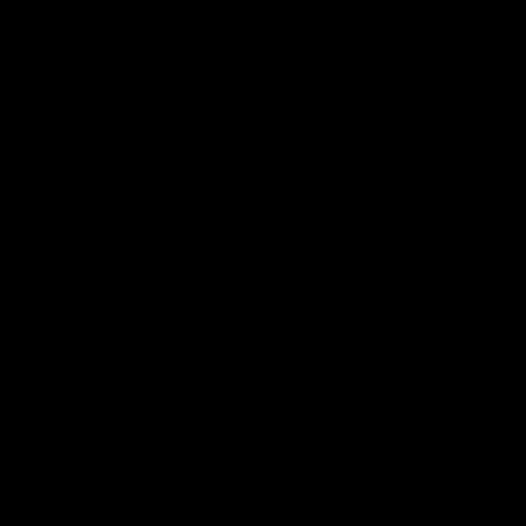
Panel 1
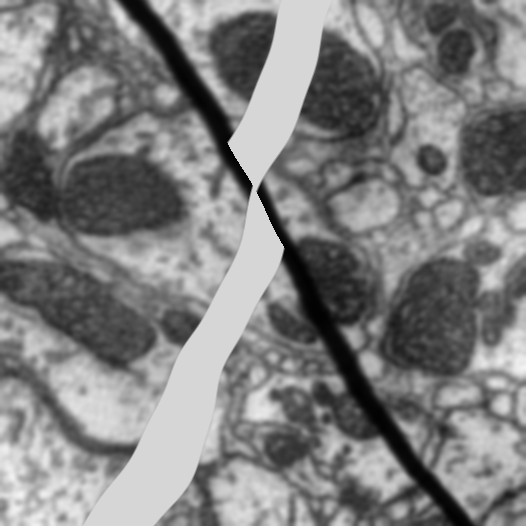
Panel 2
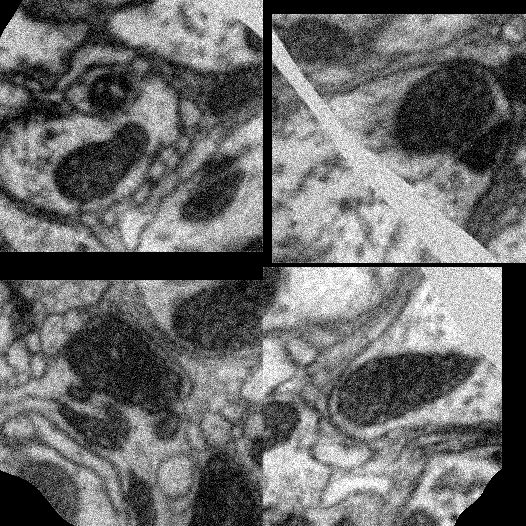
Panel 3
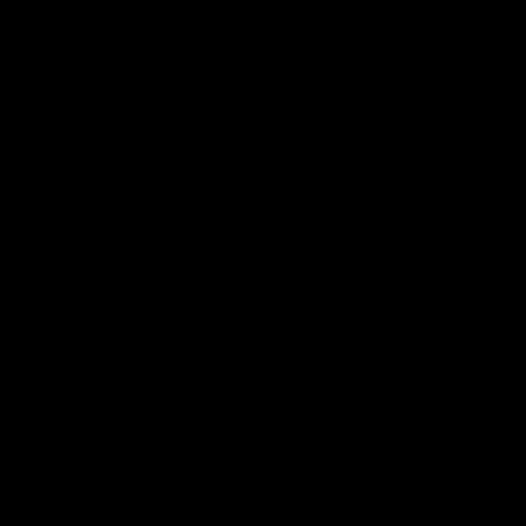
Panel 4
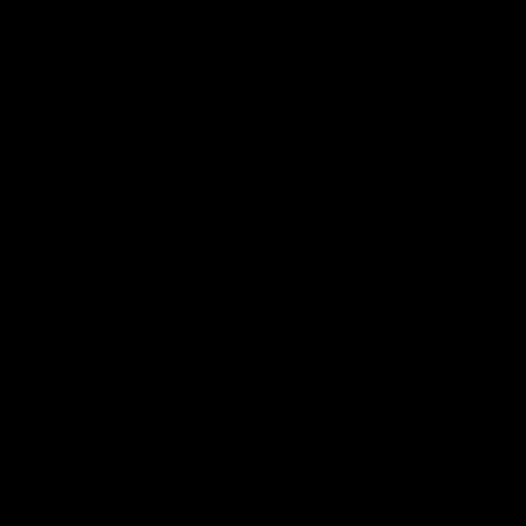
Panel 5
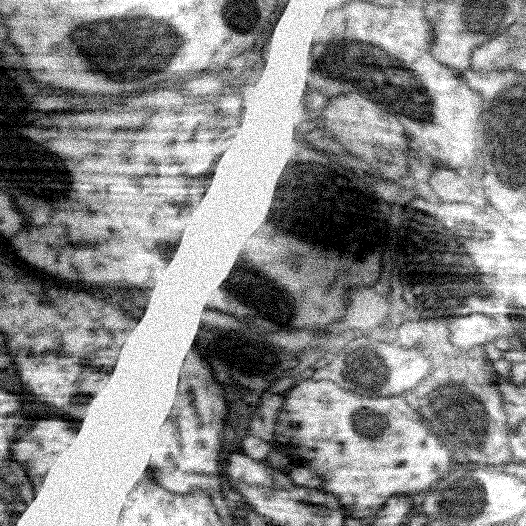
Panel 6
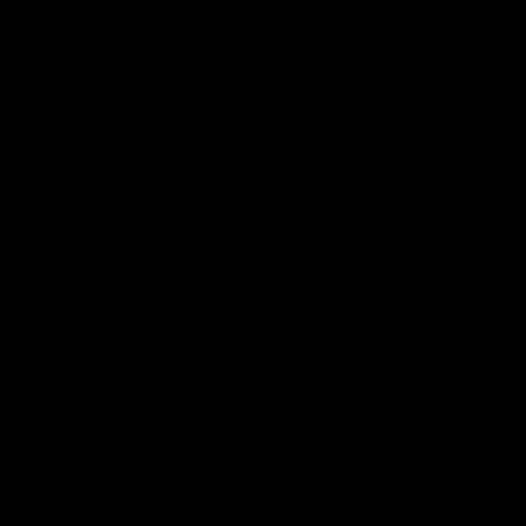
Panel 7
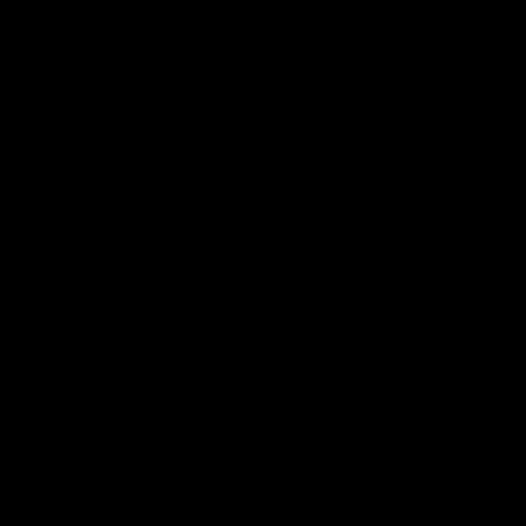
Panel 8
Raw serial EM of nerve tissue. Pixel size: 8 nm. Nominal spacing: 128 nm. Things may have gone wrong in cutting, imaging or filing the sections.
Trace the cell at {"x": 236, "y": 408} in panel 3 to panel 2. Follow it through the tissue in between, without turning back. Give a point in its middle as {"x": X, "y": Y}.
{"x": 422, "y": 217}

